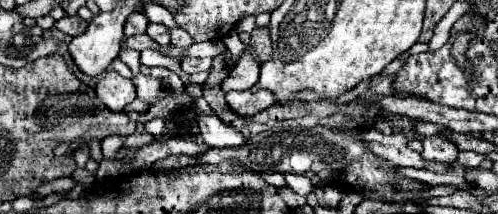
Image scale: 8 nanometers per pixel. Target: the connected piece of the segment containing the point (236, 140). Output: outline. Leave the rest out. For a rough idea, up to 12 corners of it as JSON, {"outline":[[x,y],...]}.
{"outline":[[198,117],[204,143],[240,147],[248,141],[218,117]]}

